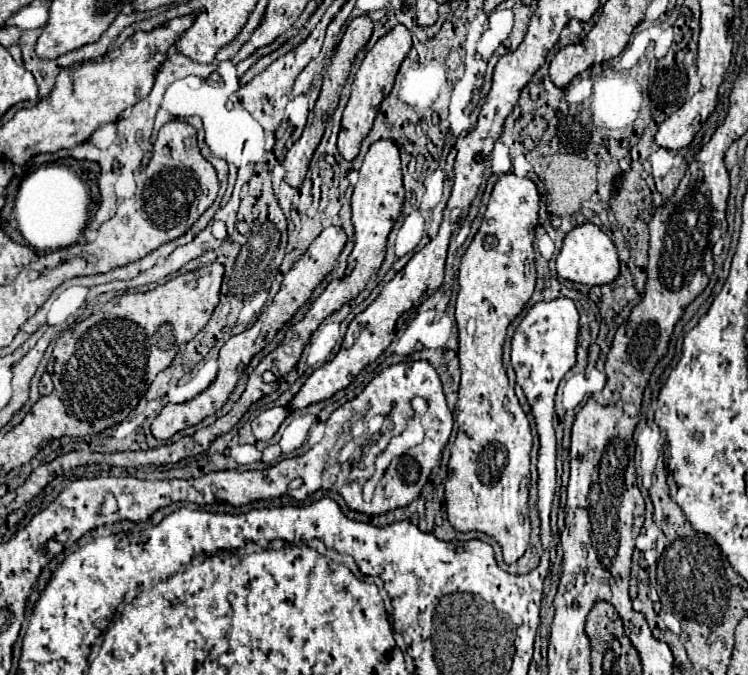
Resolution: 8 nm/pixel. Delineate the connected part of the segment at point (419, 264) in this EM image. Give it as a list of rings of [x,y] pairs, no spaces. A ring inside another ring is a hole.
[[[448,204],[446,210],[444,210],[444,220],[440,224],[438,234],[422,250],[418,250],[408,260],[408,264],[380,290],[378,298],[360,314],[362,318],[356,318],[356,320],[350,322],[340,352],[330,362],[326,362],[324,366],[320,366],[316,372],[310,374],[310,378],[304,382],[300,392],[294,396],[290,408],[294,408],[294,410],[296,408],[306,408],[310,404],[316,404],[320,400],[326,400],[326,398],[334,396],[338,390],[344,390],[352,382],[352,378],[358,376],[358,372],[366,364],[374,362],[390,346],[390,342],[394,338],[394,332],[396,334],[405,324],[410,314],[414,314],[418,310],[418,306],[440,288],[440,284],[444,280],[446,250],[448,250],[448,242],[450,242],[450,236],[452,236],[450,212],[452,212],[452,204]]]

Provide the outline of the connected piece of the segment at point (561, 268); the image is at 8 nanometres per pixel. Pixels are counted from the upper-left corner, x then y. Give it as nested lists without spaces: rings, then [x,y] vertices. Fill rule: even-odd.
[[[584,222],[580,226],[574,226],[564,236],[564,244],[556,258],[556,270],[558,270],[558,276],[566,280],[580,282],[586,286],[602,286],[602,284],[610,284],[618,276],[620,264],[618,264],[618,254],[612,240],[600,230],[600,226]]]

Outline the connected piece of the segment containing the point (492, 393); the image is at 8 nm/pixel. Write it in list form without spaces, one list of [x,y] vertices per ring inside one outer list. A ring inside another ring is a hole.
[[[502,174],[494,184],[484,216],[484,218],[494,218],[494,224],[480,226],[472,244],[462,256],[458,272],[456,324],[458,324],[458,359],[461,372],[460,394],[456,402],[458,434],[450,448],[445,502],[450,524],[460,532],[480,530],[492,536],[502,546],[506,564],[516,562],[526,552],[530,540],[528,472],[530,472],[532,434],[530,434],[530,422],[514,394],[514,388],[508,384],[508,376],[502,366],[502,344],[506,338],[508,324],[522,312],[524,304],[530,300],[534,292],[536,270],[534,270],[532,240],[534,240],[534,228],[538,224],[538,208],[540,208],[538,188],[530,178],[518,178],[516,174]],[[468,322],[474,322],[474,332],[468,330]]]

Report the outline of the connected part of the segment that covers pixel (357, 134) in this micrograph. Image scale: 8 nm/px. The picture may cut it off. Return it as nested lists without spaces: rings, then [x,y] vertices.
[[[398,24],[396,28],[392,28],[386,36],[382,36],[374,48],[366,54],[362,66],[356,72],[356,78],[352,82],[352,94],[350,100],[344,108],[344,116],[342,116],[342,130],[338,134],[338,152],[344,156],[344,160],[354,160],[358,156],[360,144],[362,140],[368,136],[372,122],[380,110],[380,102],[390,94],[392,86],[394,86],[394,78],[398,74],[398,68],[402,64],[402,60],[406,58],[408,50],[412,46],[412,38],[406,26]]]

